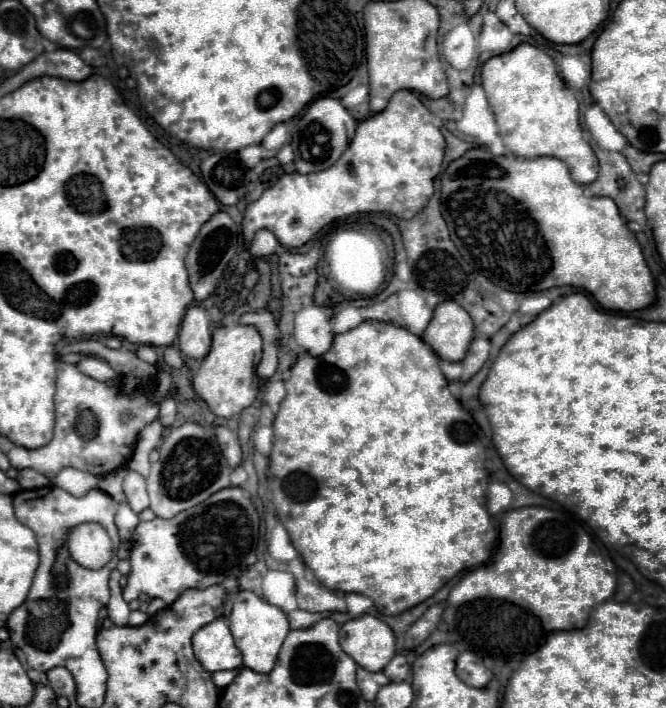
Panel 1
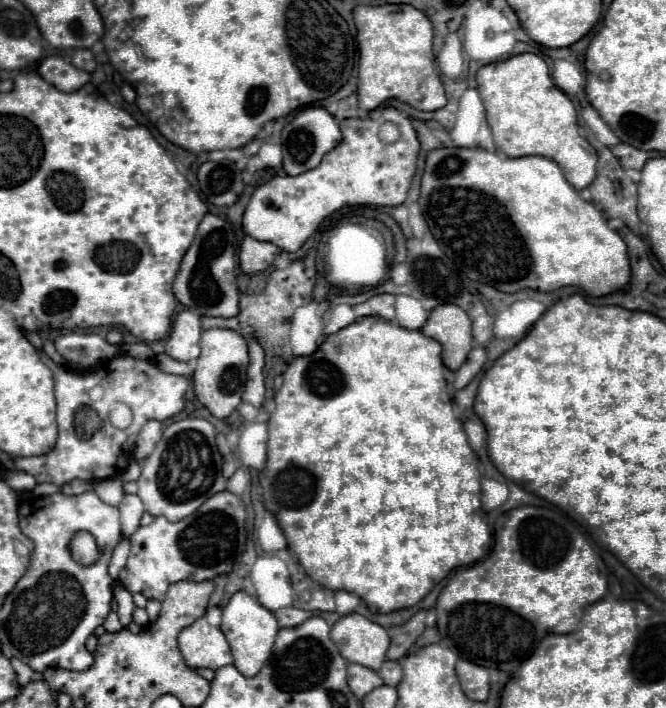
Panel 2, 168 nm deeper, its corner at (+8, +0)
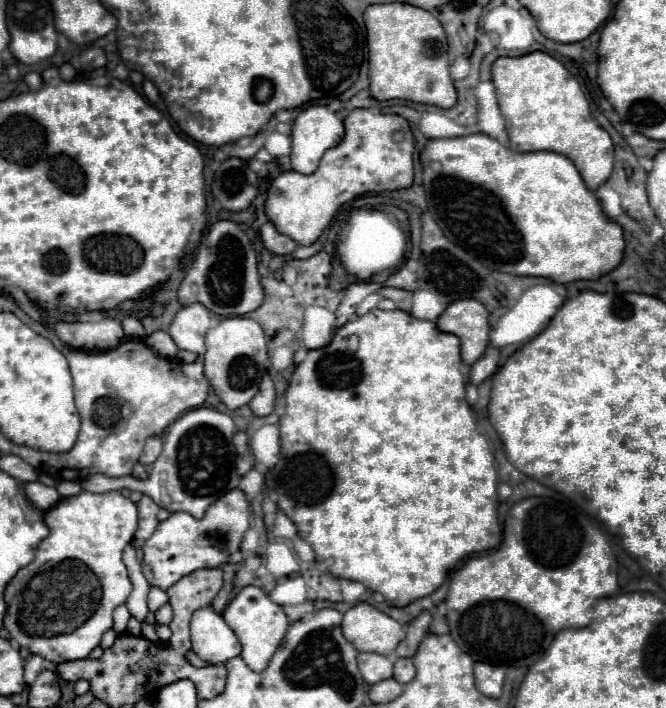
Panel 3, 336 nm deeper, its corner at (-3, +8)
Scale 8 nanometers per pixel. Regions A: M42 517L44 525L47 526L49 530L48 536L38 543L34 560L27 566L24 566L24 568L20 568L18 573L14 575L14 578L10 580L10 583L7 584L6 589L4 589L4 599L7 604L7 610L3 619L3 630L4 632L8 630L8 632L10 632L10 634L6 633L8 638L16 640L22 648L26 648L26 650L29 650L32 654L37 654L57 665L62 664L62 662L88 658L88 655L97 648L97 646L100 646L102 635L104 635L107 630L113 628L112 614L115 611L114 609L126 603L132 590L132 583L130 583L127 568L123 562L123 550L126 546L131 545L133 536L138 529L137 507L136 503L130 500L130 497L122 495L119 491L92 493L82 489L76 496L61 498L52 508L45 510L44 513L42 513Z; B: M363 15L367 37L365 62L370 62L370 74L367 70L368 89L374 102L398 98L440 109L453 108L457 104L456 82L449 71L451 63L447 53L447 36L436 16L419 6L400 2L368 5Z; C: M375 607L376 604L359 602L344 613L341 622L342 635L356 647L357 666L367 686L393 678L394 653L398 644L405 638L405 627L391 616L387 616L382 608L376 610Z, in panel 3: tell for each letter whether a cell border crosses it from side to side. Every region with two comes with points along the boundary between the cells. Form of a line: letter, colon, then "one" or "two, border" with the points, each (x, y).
A: one
B: one
C: two, border (358, 653), (360, 651), (368, 651), (393, 656)

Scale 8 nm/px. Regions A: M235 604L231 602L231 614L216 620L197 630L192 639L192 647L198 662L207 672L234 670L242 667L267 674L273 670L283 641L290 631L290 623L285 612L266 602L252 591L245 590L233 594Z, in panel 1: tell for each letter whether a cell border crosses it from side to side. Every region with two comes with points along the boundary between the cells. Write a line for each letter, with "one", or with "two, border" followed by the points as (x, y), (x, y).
A: two, border (227, 618), (228, 628), (234, 645), (241, 654), (242, 666)

